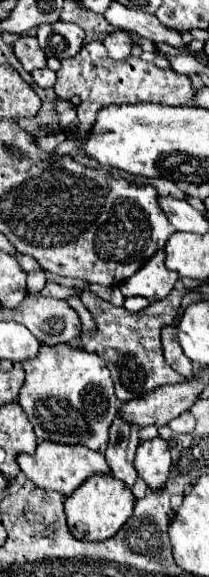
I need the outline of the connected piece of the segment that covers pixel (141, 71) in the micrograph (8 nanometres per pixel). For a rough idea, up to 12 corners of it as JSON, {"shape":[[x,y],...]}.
{"shape":[[85,44],[55,92],[79,96],[79,132],[109,104],[191,104],[187,76]]}

